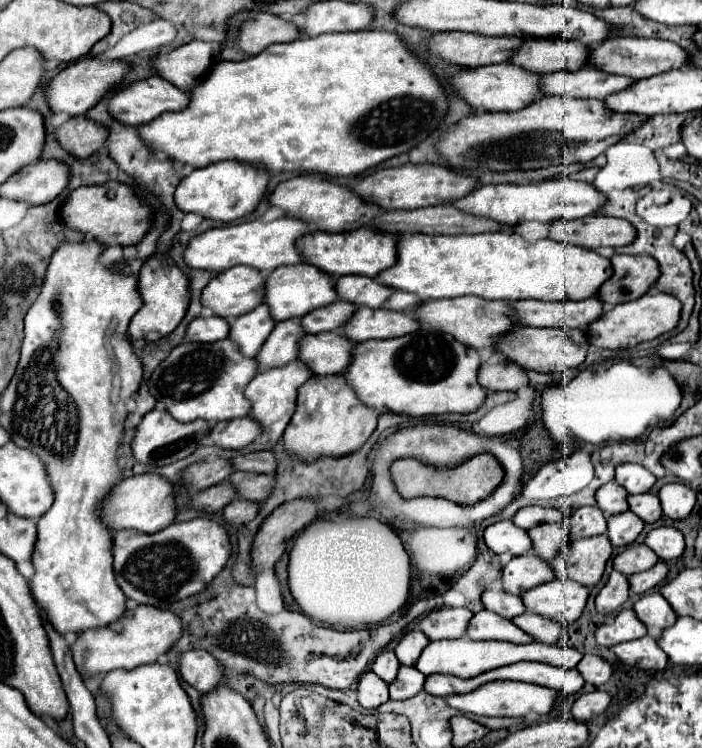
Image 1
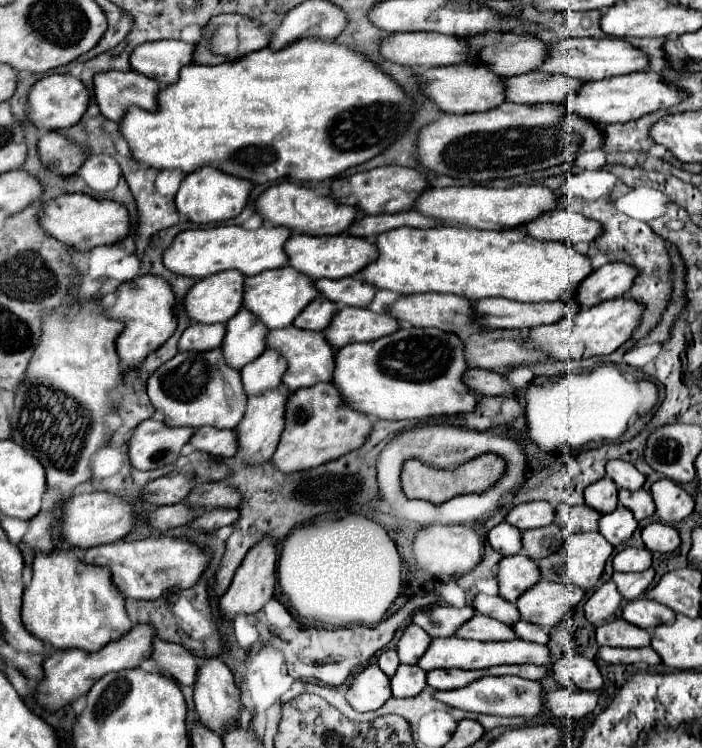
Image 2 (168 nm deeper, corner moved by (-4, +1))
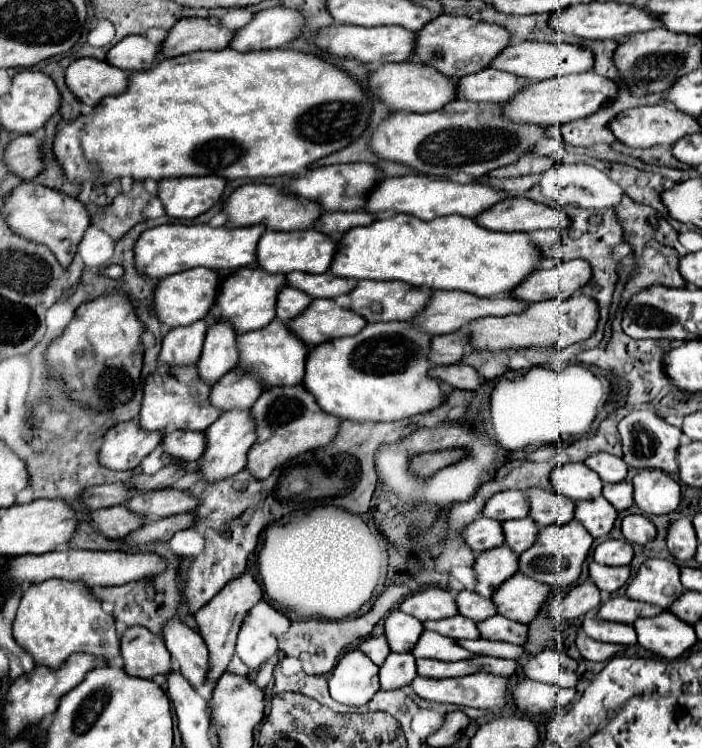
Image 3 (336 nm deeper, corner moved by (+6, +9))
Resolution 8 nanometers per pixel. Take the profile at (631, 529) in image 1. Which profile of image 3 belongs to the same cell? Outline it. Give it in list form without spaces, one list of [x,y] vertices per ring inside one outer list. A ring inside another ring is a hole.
[[[600,496],[596,500],[576,502],[574,518],[580,520],[594,538],[600,538],[612,530],[614,520],[618,518],[618,510],[604,496]]]

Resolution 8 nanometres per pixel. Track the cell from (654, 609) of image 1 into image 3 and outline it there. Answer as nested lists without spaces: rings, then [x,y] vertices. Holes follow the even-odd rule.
[[[612,596],[602,602],[598,616],[604,620],[612,620],[612,622],[632,624],[640,616],[656,616],[660,612],[662,612],[660,606],[638,602],[638,600],[632,600],[626,596]]]

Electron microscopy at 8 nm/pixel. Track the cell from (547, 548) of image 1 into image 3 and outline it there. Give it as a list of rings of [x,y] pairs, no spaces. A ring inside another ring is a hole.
[[[522,518],[522,520],[506,520],[502,524],[504,528],[504,538],[506,544],[516,552],[522,554],[524,550],[528,550],[536,538],[538,538],[538,526],[536,522],[532,522],[532,518]]]

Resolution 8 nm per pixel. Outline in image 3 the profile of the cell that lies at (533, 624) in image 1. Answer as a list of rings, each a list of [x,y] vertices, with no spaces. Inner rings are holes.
[[[500,614],[482,620],[478,624],[480,634],[488,640],[504,640],[504,642],[512,642],[512,644],[524,644],[528,638],[528,626],[512,622]]]

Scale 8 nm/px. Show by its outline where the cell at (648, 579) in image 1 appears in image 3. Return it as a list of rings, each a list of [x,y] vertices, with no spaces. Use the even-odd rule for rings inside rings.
[[[592,562],[590,564],[590,580],[604,592],[612,594],[620,590],[630,578],[630,566],[602,566]]]

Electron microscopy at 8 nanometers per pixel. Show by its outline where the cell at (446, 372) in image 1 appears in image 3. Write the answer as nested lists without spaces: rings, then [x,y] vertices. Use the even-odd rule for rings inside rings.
[[[412,322],[368,324],[356,336],[336,338],[310,350],[304,386],[316,396],[318,406],[342,420],[392,422],[430,412],[446,402],[442,382],[430,378],[434,364],[428,360],[432,336]]]

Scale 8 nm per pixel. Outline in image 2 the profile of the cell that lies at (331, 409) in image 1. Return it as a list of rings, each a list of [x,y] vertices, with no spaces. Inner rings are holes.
[[[330,382],[292,392],[286,402],[284,420],[286,426],[272,456],[272,464],[284,474],[310,470],[340,458],[360,448],[372,430],[372,420],[364,414],[354,414],[354,410],[346,410],[342,398],[338,398],[338,390]]]

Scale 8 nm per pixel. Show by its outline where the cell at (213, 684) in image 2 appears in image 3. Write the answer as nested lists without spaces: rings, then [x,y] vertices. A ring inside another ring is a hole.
[[[170,620],[164,626],[164,642],[172,658],[178,662],[180,674],[198,688],[208,680],[210,654],[202,636],[180,620]]]

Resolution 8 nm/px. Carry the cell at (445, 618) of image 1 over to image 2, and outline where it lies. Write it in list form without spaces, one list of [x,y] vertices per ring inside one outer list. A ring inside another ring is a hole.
[[[430,606],[424,610],[416,610],[412,622],[424,628],[432,638],[452,636],[462,622],[468,622],[474,616],[472,606],[454,608],[454,606]]]

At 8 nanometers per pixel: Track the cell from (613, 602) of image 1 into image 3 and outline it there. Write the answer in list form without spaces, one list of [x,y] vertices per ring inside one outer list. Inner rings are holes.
[[[586,580],[582,584],[576,584],[564,598],[552,602],[552,618],[574,620],[596,610],[600,602],[602,602],[600,590],[594,586],[592,580]]]

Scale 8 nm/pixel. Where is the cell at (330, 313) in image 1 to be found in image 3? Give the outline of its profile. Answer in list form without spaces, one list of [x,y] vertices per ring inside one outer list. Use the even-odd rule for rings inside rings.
[[[284,286],[278,294],[278,304],[276,304],[276,316],[282,322],[290,322],[292,318],[296,318],[296,314],[302,314],[304,308],[308,308],[308,302],[312,302],[312,298],[292,286]]]

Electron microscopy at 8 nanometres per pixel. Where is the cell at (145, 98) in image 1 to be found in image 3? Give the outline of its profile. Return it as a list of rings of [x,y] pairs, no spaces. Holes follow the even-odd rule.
[[[78,58],[66,68],[66,84],[86,106],[94,108],[102,98],[126,92],[128,74],[96,58]]]

